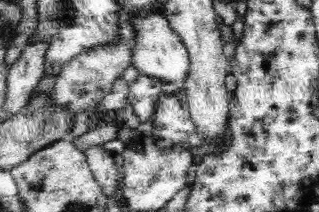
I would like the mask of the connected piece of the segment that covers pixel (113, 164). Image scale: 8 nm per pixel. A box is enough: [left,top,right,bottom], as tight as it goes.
[85,145,121,195]

